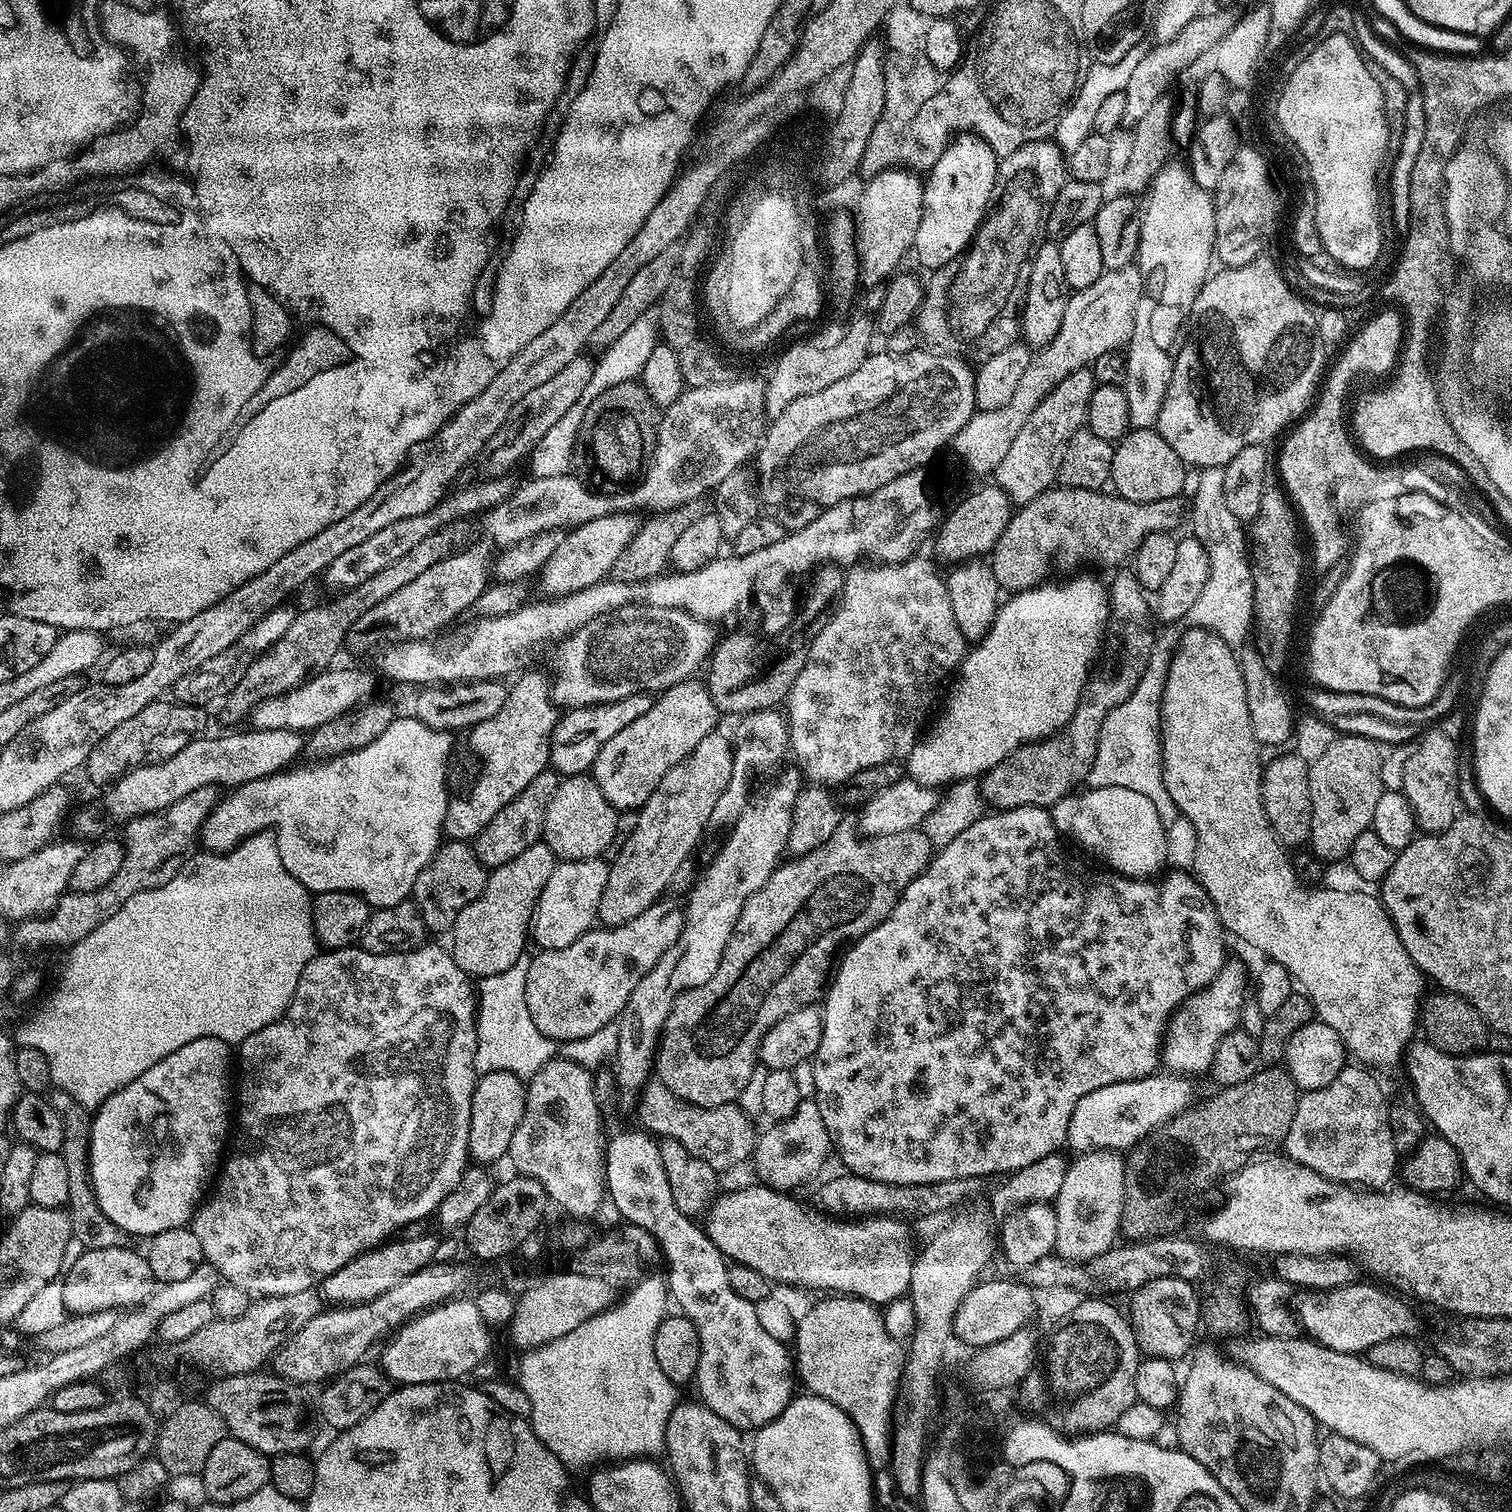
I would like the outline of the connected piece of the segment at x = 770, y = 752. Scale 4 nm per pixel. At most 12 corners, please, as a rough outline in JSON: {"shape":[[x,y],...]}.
{"shape":[[746,712],[734,735],[732,777],[713,821],[731,825],[753,795],[752,774],[789,751],[788,717]]}

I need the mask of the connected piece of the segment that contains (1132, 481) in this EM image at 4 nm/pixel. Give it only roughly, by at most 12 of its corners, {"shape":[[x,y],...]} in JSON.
{"shape":[[1155,428],[1114,447],[1115,495],[1139,504],[1180,496],[1186,465]]}

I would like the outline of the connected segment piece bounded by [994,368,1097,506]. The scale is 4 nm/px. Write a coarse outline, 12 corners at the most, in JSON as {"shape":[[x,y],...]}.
{"shape":[[1079,368],[1038,402],[994,473],[1013,505],[1057,483],[1096,386]]}

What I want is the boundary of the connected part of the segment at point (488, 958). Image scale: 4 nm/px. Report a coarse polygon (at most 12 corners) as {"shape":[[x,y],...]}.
{"shape":[[541,842],[491,869],[452,923],[473,978],[525,955],[558,857]]}

